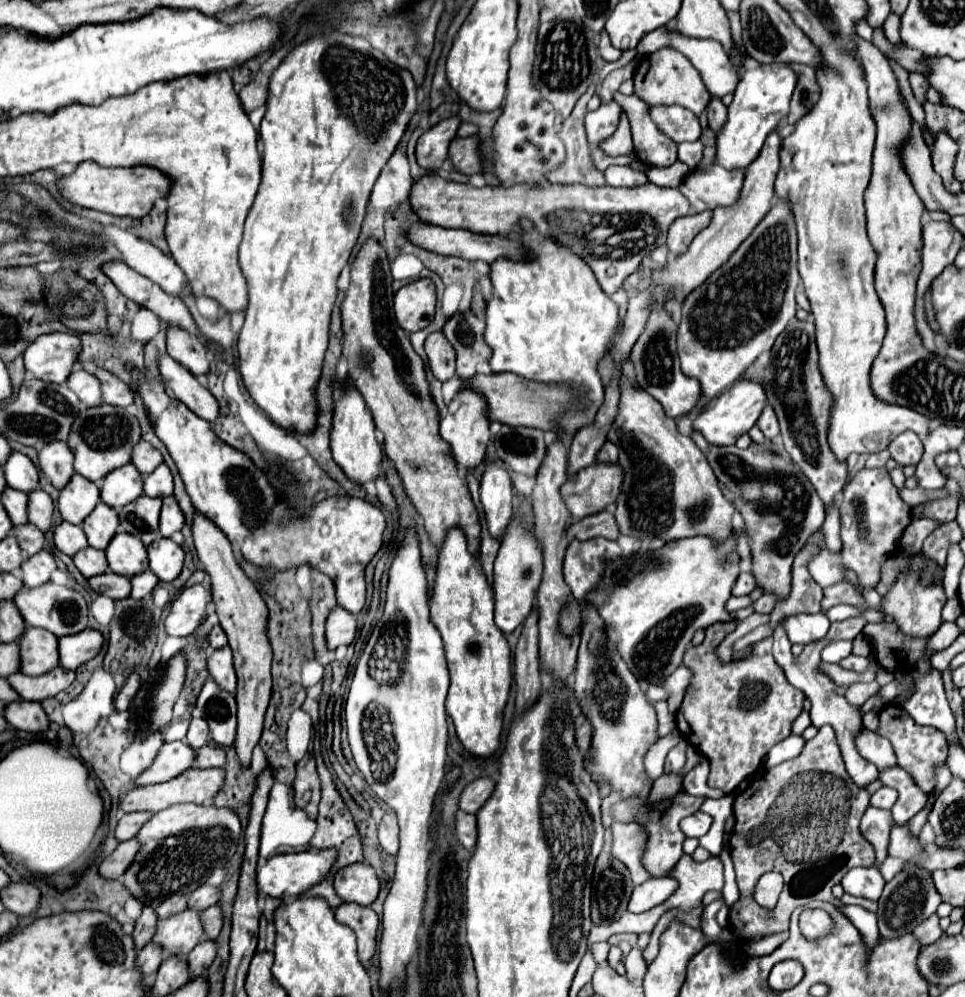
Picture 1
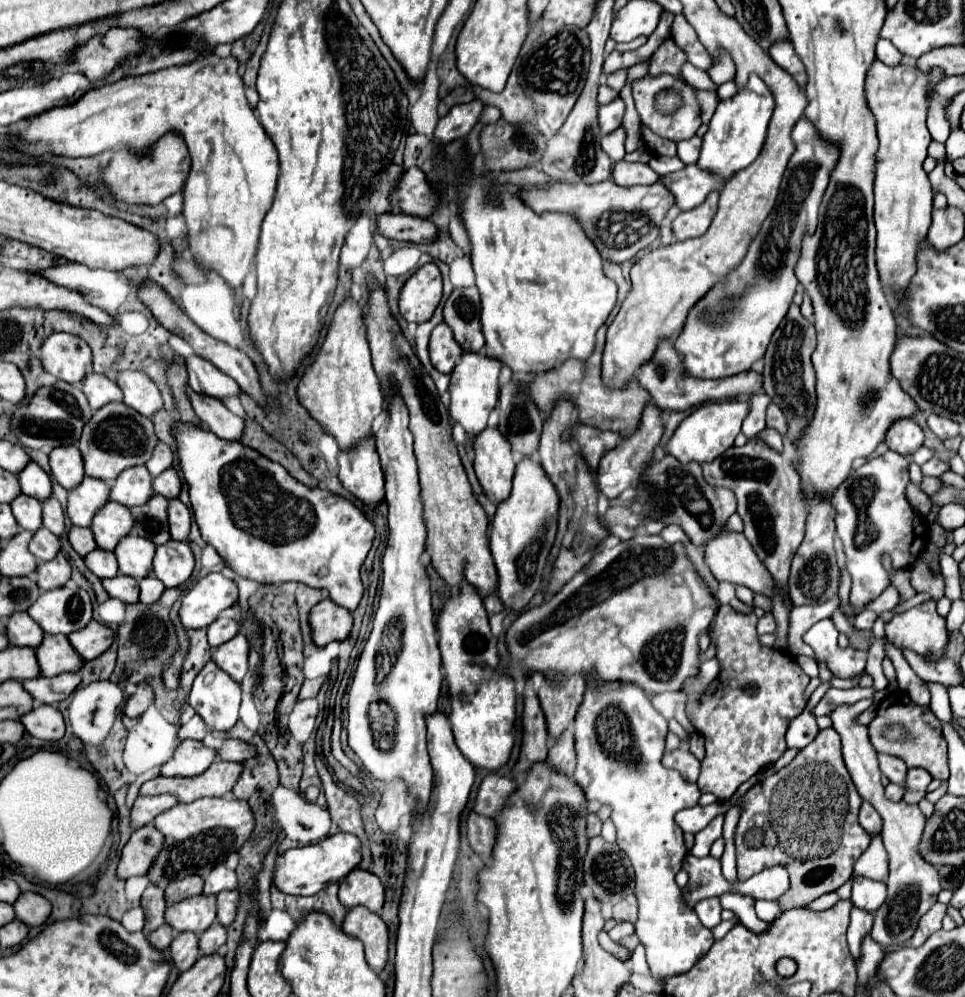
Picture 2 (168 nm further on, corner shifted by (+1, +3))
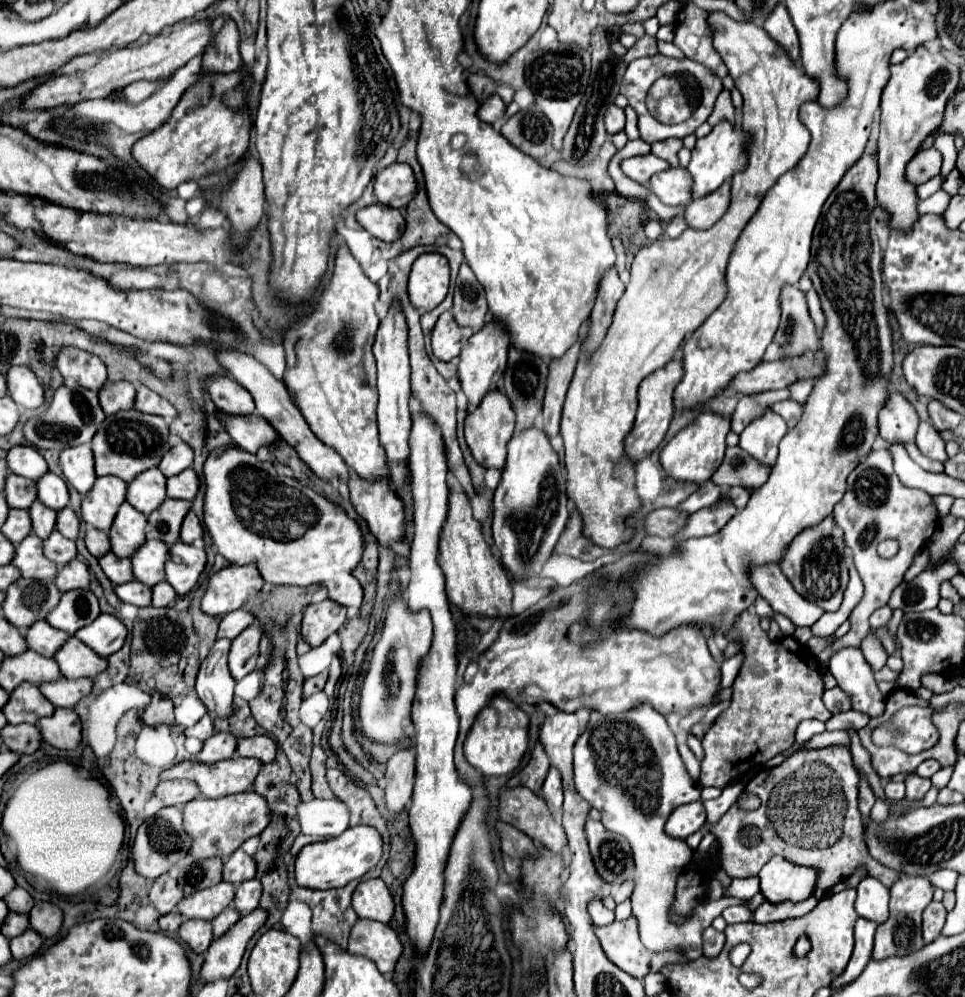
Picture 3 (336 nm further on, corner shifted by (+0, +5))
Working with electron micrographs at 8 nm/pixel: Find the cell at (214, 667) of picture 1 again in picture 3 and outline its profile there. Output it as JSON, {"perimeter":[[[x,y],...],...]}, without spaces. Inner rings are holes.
{"perimeter":[[[250,625],[244,629],[234,641],[230,649],[230,673],[234,679],[242,679],[244,675],[252,673],[256,669],[258,653],[260,653],[260,639],[262,639],[262,629]]]}

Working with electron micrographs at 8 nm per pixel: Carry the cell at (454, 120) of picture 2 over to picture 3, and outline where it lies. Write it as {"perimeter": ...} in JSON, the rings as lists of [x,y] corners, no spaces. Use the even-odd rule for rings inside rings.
{"perimeter":[[[494,95],[494,97],[490,97],[488,101],[482,103],[482,107],[478,111],[478,117],[484,123],[496,123],[496,121],[502,121],[504,119],[504,113],[506,113],[504,101],[498,95]]]}

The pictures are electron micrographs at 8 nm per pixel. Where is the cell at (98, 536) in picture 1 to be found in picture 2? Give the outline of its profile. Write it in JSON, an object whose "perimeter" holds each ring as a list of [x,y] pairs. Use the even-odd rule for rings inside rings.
{"perimeter":[[[115,501],[105,503],[105,507],[97,511],[91,523],[91,531],[97,547],[107,551],[113,551],[117,541],[125,537],[131,531],[131,527],[133,527],[133,517],[129,509]]]}

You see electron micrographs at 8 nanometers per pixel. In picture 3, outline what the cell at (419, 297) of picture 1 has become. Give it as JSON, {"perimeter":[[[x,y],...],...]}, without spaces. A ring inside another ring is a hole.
{"perimeter":[[[440,253],[420,255],[412,265],[408,281],[408,293],[412,305],[420,313],[438,307],[448,293],[448,283],[450,283],[448,259]]]}

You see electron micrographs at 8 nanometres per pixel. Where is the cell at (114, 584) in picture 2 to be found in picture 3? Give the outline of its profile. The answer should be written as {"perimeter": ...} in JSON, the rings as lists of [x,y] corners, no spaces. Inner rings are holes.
{"perimeter":[[[140,581],[116,585],[116,595],[124,603],[132,603],[136,607],[150,607],[152,605],[152,589],[148,585],[142,585]]]}

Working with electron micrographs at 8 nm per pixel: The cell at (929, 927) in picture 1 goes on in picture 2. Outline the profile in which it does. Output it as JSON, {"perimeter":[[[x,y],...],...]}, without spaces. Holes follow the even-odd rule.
{"perimeter":[[[935,903],[919,921],[919,927],[911,939],[911,945],[913,947],[919,947],[923,945],[935,931],[941,929],[941,919],[947,915],[947,905],[943,903]]]}

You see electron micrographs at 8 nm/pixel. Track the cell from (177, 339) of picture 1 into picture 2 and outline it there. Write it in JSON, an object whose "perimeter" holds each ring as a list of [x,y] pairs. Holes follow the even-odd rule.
{"perimeter":[[[197,355],[185,357],[187,373],[189,373],[189,387],[197,393],[205,393],[217,399],[223,399],[227,395],[239,395],[239,385],[221,373],[215,365],[211,365],[207,359],[201,359]]]}

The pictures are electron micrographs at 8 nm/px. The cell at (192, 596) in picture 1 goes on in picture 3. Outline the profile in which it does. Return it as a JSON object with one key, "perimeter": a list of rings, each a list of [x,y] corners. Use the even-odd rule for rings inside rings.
{"perimeter":[[[230,565],[220,569],[208,583],[202,599],[202,611],[208,615],[224,615],[240,609],[252,599],[264,581],[256,565]]]}

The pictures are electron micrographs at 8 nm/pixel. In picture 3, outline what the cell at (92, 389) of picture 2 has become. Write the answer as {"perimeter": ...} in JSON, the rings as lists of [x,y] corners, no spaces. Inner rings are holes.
{"perimeter":[[[126,381],[118,383],[108,383],[100,391],[100,405],[106,411],[106,415],[114,415],[122,409],[132,409],[134,407],[134,397],[136,397],[136,387]]]}

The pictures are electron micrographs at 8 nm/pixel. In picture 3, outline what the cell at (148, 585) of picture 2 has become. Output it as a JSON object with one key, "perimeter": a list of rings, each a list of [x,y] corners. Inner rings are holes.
{"perimeter":[[[162,581],[160,585],[154,585],[152,591],[154,591],[154,595],[152,595],[152,605],[154,607],[168,607],[178,597],[178,593],[166,581]]]}

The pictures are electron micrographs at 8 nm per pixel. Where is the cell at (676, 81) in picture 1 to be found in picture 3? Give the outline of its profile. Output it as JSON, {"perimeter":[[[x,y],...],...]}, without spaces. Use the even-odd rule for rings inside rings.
{"perimeter":[[[726,89],[720,93],[720,99],[716,101],[712,115],[708,117],[708,123],[710,123],[710,125],[718,125],[720,121],[730,121],[730,123],[734,123],[734,105],[732,105],[730,91],[726,91]]]}

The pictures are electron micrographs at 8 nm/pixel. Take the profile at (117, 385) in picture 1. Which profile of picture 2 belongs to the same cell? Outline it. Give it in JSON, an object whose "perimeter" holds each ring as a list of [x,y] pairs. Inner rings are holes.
{"perimeter":[[[121,371],[117,373],[115,381],[123,391],[123,403],[145,417],[151,417],[163,405],[159,389],[145,373]]]}

